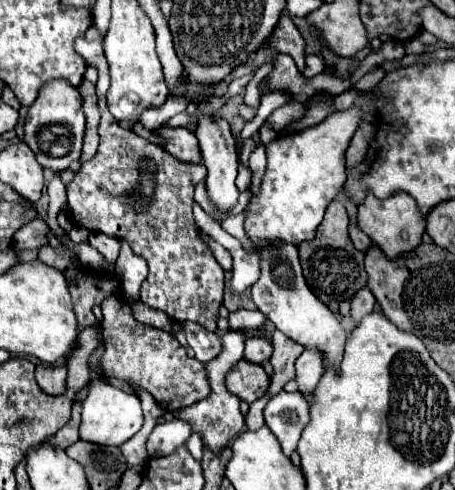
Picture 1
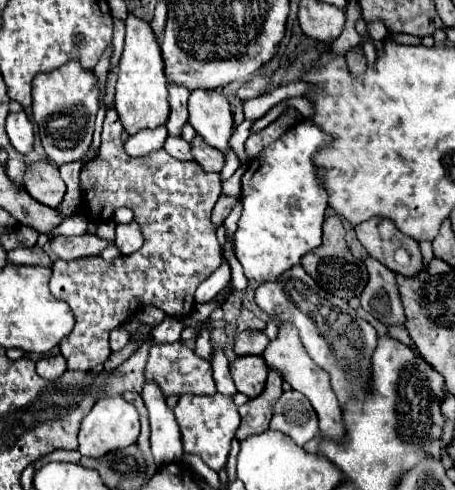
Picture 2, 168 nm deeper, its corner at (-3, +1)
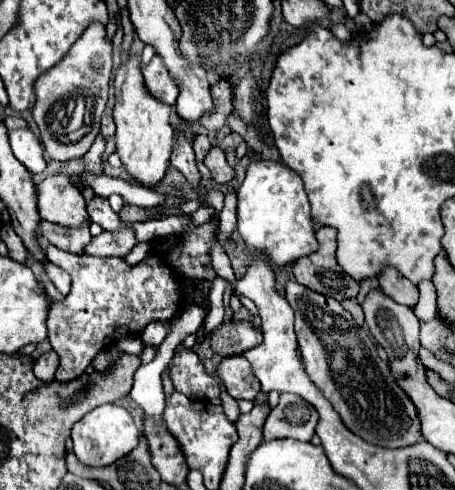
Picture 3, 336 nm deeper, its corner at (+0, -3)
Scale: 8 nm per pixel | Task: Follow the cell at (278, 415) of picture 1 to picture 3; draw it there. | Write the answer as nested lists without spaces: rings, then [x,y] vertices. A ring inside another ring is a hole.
[[[280,394],[280,404],[264,422],[264,440],[294,438],[310,442],[318,424],[316,408],[298,394]]]

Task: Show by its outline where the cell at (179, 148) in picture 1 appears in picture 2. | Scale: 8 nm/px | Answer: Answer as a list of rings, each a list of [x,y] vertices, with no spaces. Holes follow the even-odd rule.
[[[195,136],[191,142],[191,154],[195,158],[195,162],[207,170],[207,172],[221,172],[223,164],[225,164],[225,156],[219,154],[219,150],[211,150],[211,146],[207,146],[203,142],[203,138]]]

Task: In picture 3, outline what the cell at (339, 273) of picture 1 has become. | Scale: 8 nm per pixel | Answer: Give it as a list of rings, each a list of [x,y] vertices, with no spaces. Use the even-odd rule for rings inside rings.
[[[322,226],[316,230],[318,250],[296,260],[294,276],[302,286],[308,286],[314,292],[330,296],[338,302],[346,298],[356,298],[358,284],[344,276],[334,254],[336,254],[336,230]]]

